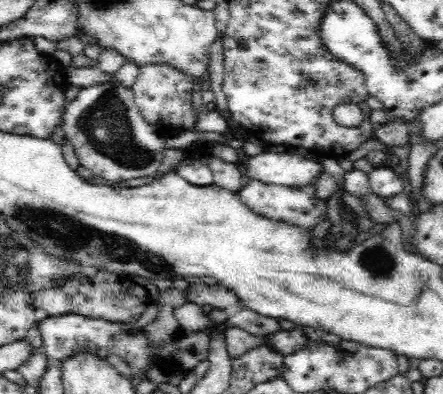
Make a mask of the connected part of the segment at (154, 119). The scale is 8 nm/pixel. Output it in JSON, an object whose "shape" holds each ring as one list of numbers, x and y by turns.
{"shape":[[144,64,139,69,139,75,131,89,144,120,154,126,156,133,167,138,178,136,185,130,191,130,194,124,194,111,190,101,193,85,191,78,182,76,171,66]]}

